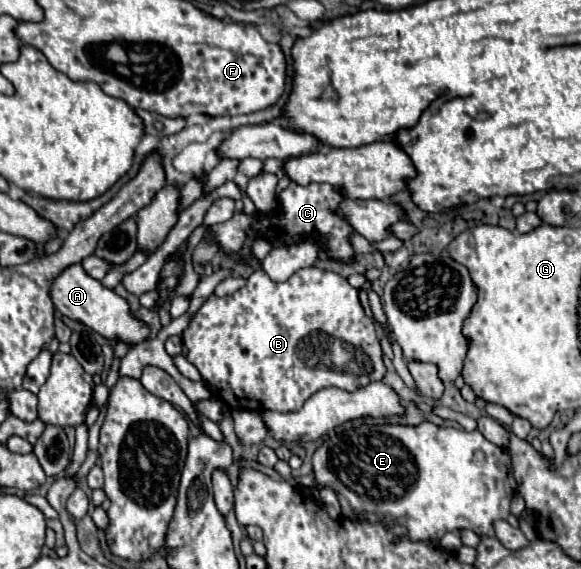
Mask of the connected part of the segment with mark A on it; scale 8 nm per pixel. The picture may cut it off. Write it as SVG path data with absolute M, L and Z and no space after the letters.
M72 265L60 277L56 277L50 287L50 295L52 295L56 309L62 315L84 323L88 329L100 333L102 337L106 337L110 341L122 341L128 347L136 347L138 343L144 343L150 339L150 327L142 319L134 317L128 301L124 297L116 295L112 289L104 287L102 281L92 279L84 271L82 265Z

